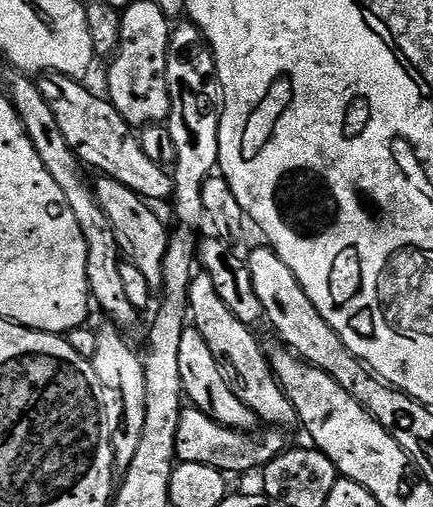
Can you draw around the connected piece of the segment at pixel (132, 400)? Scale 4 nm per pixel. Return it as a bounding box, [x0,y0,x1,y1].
[91,324,145,472]

